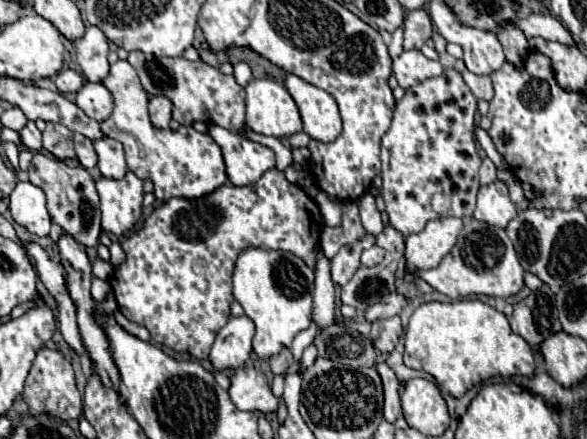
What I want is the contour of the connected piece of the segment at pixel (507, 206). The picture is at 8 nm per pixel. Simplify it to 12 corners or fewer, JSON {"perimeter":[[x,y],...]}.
{"perimeter":[[501,181],[479,189],[473,217],[505,229],[517,215]]}

